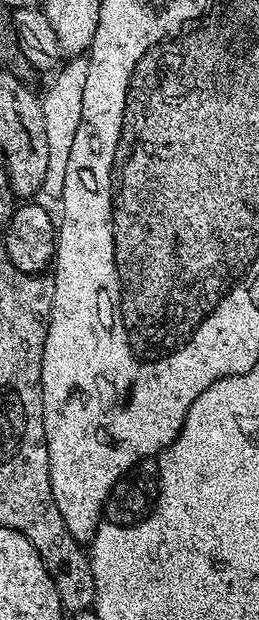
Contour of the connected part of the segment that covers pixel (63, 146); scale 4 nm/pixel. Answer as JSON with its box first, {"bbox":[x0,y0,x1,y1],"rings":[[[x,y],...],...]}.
{"bbox":[41,58,88,201],"rings":[[[70,58],[65,61],[67,64],[61,65],[62,72],[55,71],[53,73],[54,81],[50,84],[46,96],[41,97],[42,109],[44,110],[44,131],[48,137],[48,170],[44,174],[44,182],[42,183],[41,195],[47,201],[57,201],[64,190],[64,174],[68,170],[68,158],[72,154],[72,142],[76,139],[76,130],[80,130],[80,114],[84,110],[84,82],[88,74],[88,63],[82,58]]]}

